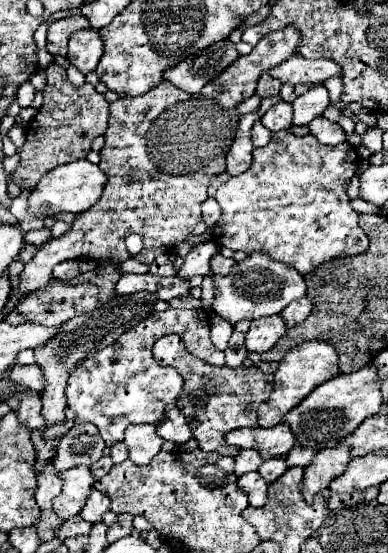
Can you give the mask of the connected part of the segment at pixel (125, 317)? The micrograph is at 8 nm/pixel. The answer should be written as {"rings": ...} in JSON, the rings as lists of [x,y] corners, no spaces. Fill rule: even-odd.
{"rings":[[[140,291],[140,293],[132,293],[132,295],[116,295],[116,299],[102,303],[92,315],[80,315],[80,317],[66,321],[60,329],[60,335],[56,335],[56,339],[52,339],[52,343],[48,343],[48,347],[36,347],[36,351],[34,351],[36,363],[42,367],[44,379],[46,379],[46,387],[44,387],[44,395],[42,395],[42,403],[44,403],[42,415],[46,419],[46,427],[43,430],[32,430],[31,434],[31,440],[37,451],[36,473],[42,471],[44,463],[50,457],[54,457],[54,453],[56,453],[56,443],[44,443],[42,433],[54,423],[66,421],[66,417],[64,417],[64,407],[66,407],[64,389],[66,389],[66,381],[68,381],[68,371],[72,367],[76,367],[76,363],[82,363],[94,351],[114,343],[122,333],[132,329],[138,321],[146,319],[154,311],[156,301],[158,301],[158,295],[148,293],[148,291]]]}

